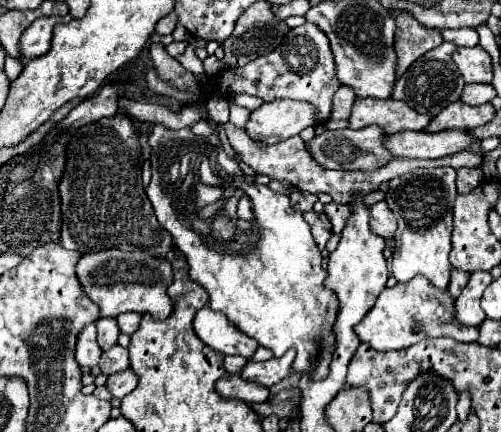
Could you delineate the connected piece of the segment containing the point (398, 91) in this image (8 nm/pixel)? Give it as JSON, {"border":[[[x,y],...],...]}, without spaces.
{"border":[[[443,42],[441,46],[433,48],[431,52],[423,54],[421,58],[417,58],[409,70],[397,80],[397,86],[395,86],[395,92],[393,92],[393,98],[395,100],[403,100],[407,102],[413,110],[417,110],[419,114],[427,114],[427,116],[435,116],[439,114],[443,108],[447,108],[451,102],[459,100],[461,96],[461,90],[465,86],[463,82],[463,76],[459,74],[451,54],[457,46],[451,44],[451,42]]]}

